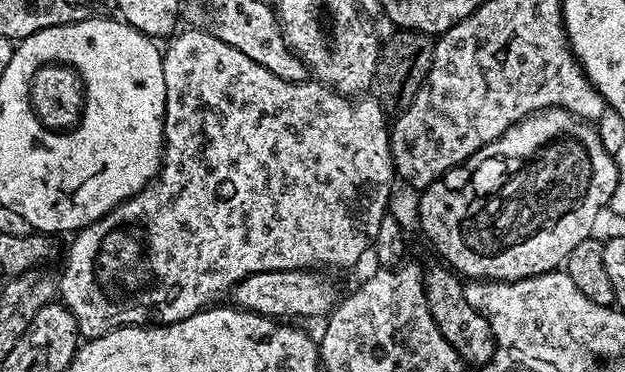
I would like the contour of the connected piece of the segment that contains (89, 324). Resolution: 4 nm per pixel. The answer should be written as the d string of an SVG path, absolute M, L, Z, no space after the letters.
M190 27L189 32L178 31L176 35L168 41L169 49L164 49L161 61L163 62L163 86L165 87L165 151L161 157L161 170L157 174L157 179L152 180L145 189L139 194L135 194L130 200L125 200L117 208L112 208L103 218L99 218L94 224L87 228L81 229L72 237L73 246L69 250L69 258L65 262L65 273L59 276L59 300L66 308L71 310L71 314L77 323L78 333L82 337L92 338L94 336L102 336L114 330L129 330L134 326L156 326L159 324L180 324L186 320L188 316L198 315L210 303L212 296L217 296L220 292L228 293L234 284L238 284L243 278L247 278L251 274L259 274L267 270L291 270L292 268L312 269L313 264L330 264L333 268L349 268L352 264L357 264L365 256L365 251L370 251L373 240L376 238L379 230L380 220L387 215L385 208L389 204L389 183L395 180L395 169L393 166L393 155L391 154L391 146L389 145L390 125L387 123L387 113L381 108L380 99L361 100L365 98L350 99L348 95L342 95L341 92L316 82L302 82L300 84L292 84L283 78L279 78L275 74L271 74L271 70L267 70L263 66L259 66L251 58L247 58L247 54L239 54L239 50L235 50L231 46L227 46L227 42L223 42L219 38L215 38L209 32L203 32L199 28Z

